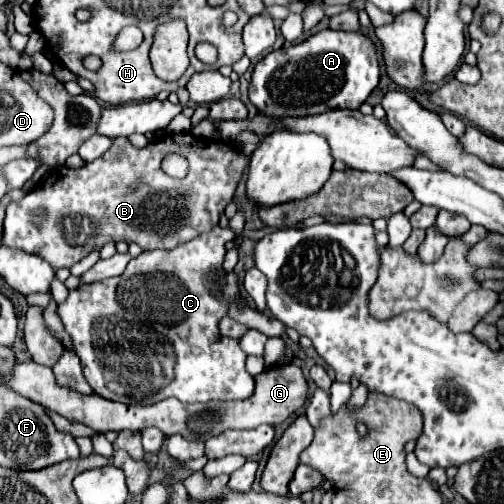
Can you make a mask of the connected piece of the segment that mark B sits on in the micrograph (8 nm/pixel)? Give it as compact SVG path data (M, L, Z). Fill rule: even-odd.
M190 132L168 134L162 140L150 142L146 148L136 148L128 138L114 138L112 146L94 162L76 170L68 166L54 168L50 170L52 176L44 178L22 200L10 202L6 208L2 244L38 254L48 260L54 270L70 268L90 254L88 248L98 246L96 238L102 242L136 242L142 250L170 250L218 224L220 212L234 198L246 164L248 158L240 148L234 152L226 142L202 140ZM166 152L186 152L190 172L184 180L174 180L162 172L160 160ZM212 152L220 152L220 158ZM38 212L44 220L34 224L32 216ZM78 218L88 218L94 230L88 248L78 248Z

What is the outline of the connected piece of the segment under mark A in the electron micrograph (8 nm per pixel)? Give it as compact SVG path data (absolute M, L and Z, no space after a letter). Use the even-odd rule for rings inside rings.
M322 30L300 44L264 56L250 82L250 102L266 116L308 116L336 108L358 110L380 82L376 46L362 32Z

